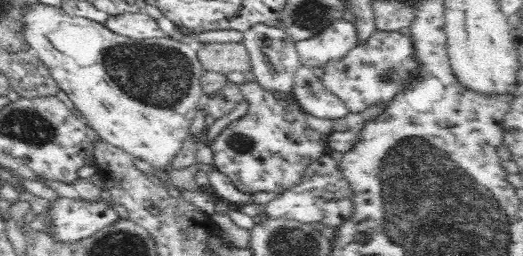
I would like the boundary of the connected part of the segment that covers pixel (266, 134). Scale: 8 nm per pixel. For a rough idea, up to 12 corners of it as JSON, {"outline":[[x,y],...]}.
{"outline":[[255,81],[211,142],[242,193],[279,196],[331,152],[298,102]]}

